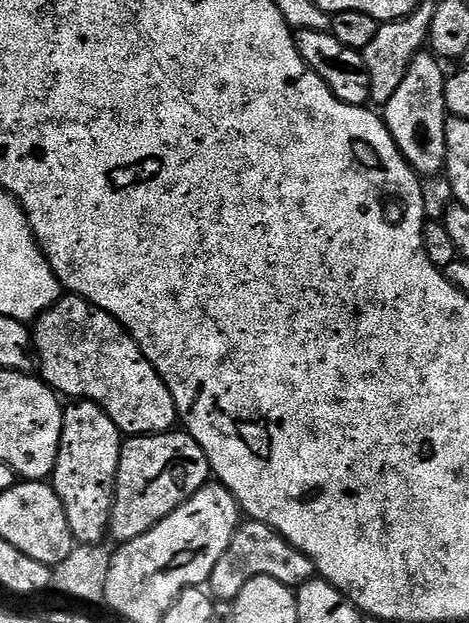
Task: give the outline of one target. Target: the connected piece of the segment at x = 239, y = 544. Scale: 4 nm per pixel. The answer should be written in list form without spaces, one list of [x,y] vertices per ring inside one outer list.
[[[249,520],[238,527],[237,532],[231,538],[231,546],[215,562],[215,570],[211,570],[207,588],[214,601],[233,602],[236,601],[239,590],[251,582],[251,578],[275,578],[275,582],[283,582],[283,586],[294,590],[301,588],[307,582],[311,582],[317,576],[317,567],[287,538],[283,538],[271,526],[267,526],[258,520]]]

